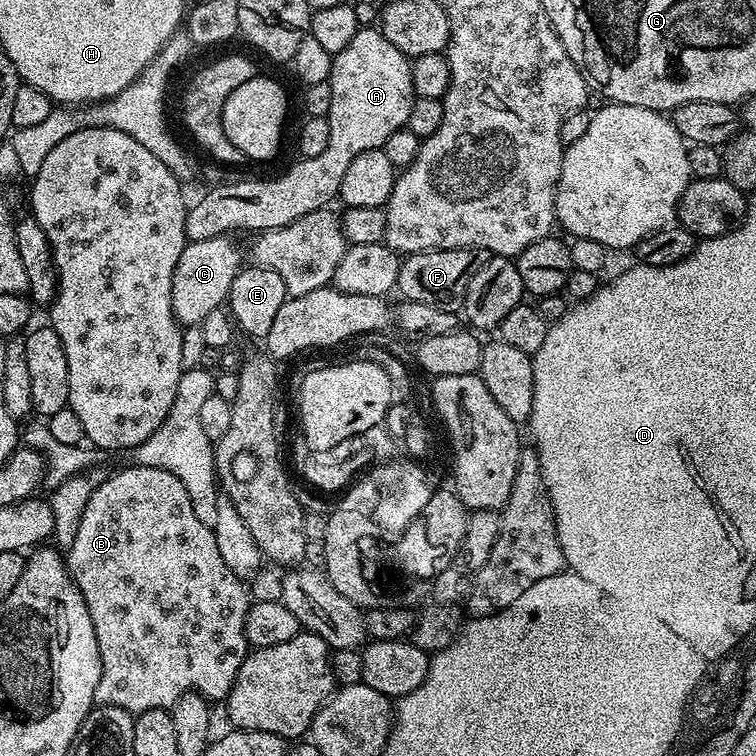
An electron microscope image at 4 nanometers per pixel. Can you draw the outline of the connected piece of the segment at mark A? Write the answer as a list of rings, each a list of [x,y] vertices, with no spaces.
[[[375,27],[361,28],[359,32],[354,34],[354,38],[350,40],[346,50],[335,53],[332,57],[332,74],[328,77],[328,85],[330,86],[330,94],[334,94],[334,102],[330,102],[330,114],[327,116],[330,122],[330,143],[326,146],[326,150],[322,150],[322,154],[318,154],[318,158],[313,160],[297,159],[297,164],[292,164],[285,170],[281,176],[276,176],[273,180],[240,180],[237,184],[220,184],[217,188],[212,188],[196,205],[191,205],[186,214],[186,237],[188,240],[205,240],[206,238],[218,238],[229,234],[236,234],[236,231],[252,232],[251,234],[259,234],[268,232],[271,228],[281,228],[290,222],[294,222],[298,218],[302,218],[311,212],[318,212],[329,207],[331,200],[335,201],[340,194],[342,186],[342,178],[346,174],[347,167],[350,162],[354,162],[354,158],[358,158],[358,154],[362,154],[366,150],[374,150],[375,148],[383,148],[386,138],[390,138],[390,134],[394,134],[399,128],[407,125],[410,118],[410,110],[412,109],[412,101],[414,93],[412,91],[412,66],[409,57],[402,54],[402,50],[398,50],[398,46],[390,46],[390,42]]]

